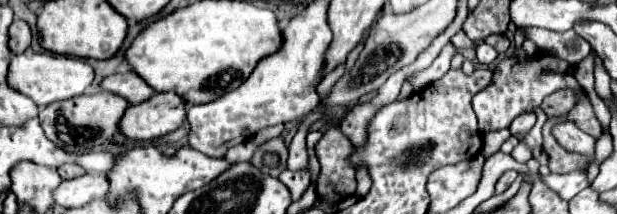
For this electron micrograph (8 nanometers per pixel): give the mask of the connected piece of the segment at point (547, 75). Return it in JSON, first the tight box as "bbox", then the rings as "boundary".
{"bbox":[473,47,601,135],"boundary":[[[517,47],[509,57],[499,61],[495,75],[493,75],[493,85],[489,85],[489,89],[483,89],[481,93],[477,93],[473,97],[473,109],[479,119],[479,129],[483,133],[505,129],[507,125],[511,125],[511,121],[517,115],[535,111],[545,95],[549,95],[557,89],[571,89],[577,93],[577,101],[575,101],[573,109],[569,109],[569,113],[563,115],[563,119],[575,121],[579,125],[579,129],[583,129],[589,135],[601,135],[601,123],[597,121],[597,117],[593,113],[591,99],[585,93],[585,89],[577,83],[573,73],[575,73],[575,67],[571,63],[567,63],[551,53],[535,51],[533,55],[527,55],[521,47]]]}

